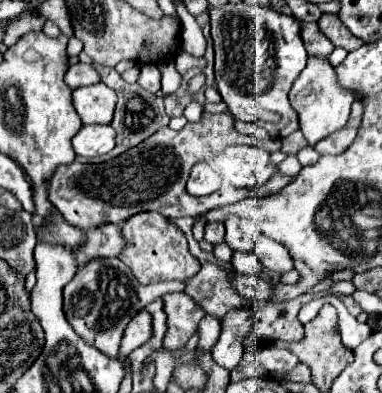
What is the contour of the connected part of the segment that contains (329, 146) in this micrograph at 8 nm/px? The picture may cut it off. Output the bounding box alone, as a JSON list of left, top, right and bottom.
[314,100,364,154]

